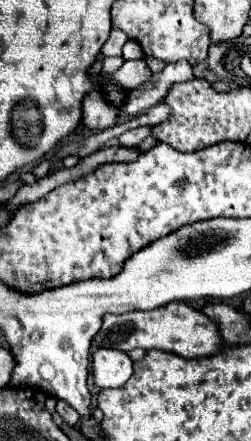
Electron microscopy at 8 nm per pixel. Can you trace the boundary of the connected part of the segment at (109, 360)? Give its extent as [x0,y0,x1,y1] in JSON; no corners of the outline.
[92,348,132,388]

